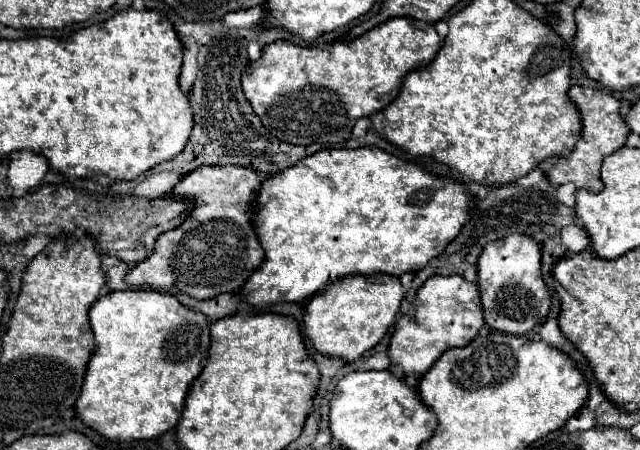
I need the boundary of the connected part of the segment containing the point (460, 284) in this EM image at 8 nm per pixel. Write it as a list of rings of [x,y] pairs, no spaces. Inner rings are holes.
[[[460,275],[430,277],[430,281],[418,289],[408,313],[396,323],[388,345],[390,363],[394,369],[400,367],[404,377],[424,375],[446,349],[468,345],[482,325],[484,319],[476,283],[468,283]]]

